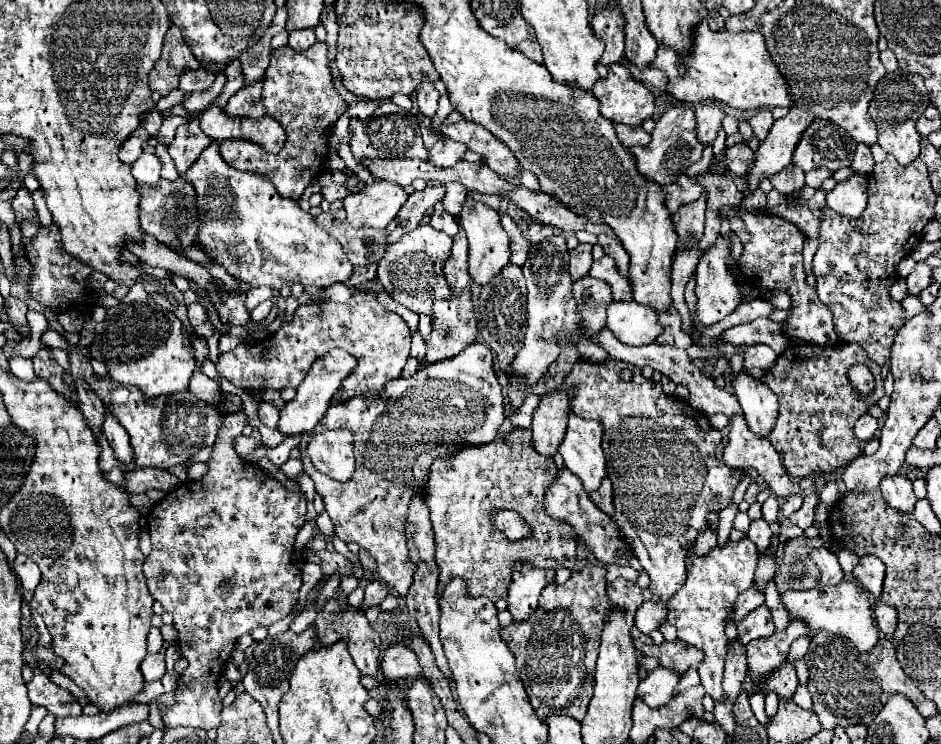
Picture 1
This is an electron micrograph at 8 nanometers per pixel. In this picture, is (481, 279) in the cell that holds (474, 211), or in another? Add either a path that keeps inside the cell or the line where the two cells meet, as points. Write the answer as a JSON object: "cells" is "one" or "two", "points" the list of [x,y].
{"cells":"one","points":[[478,274]]}

